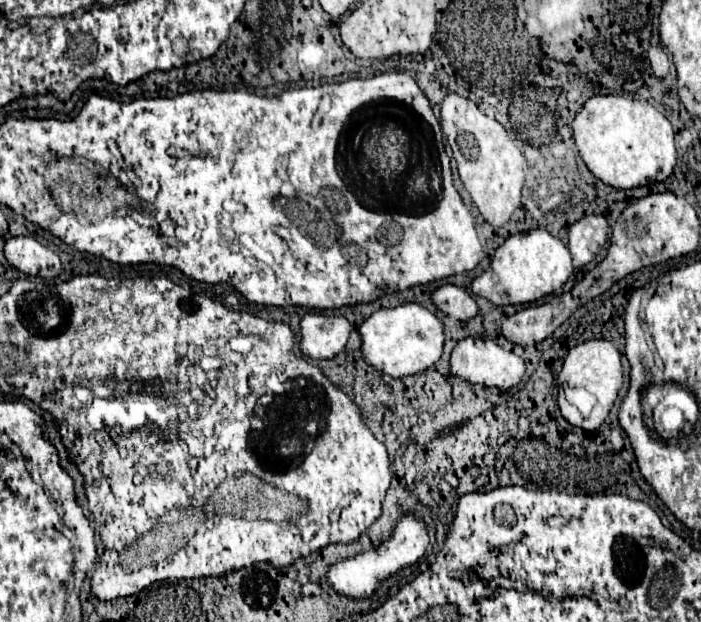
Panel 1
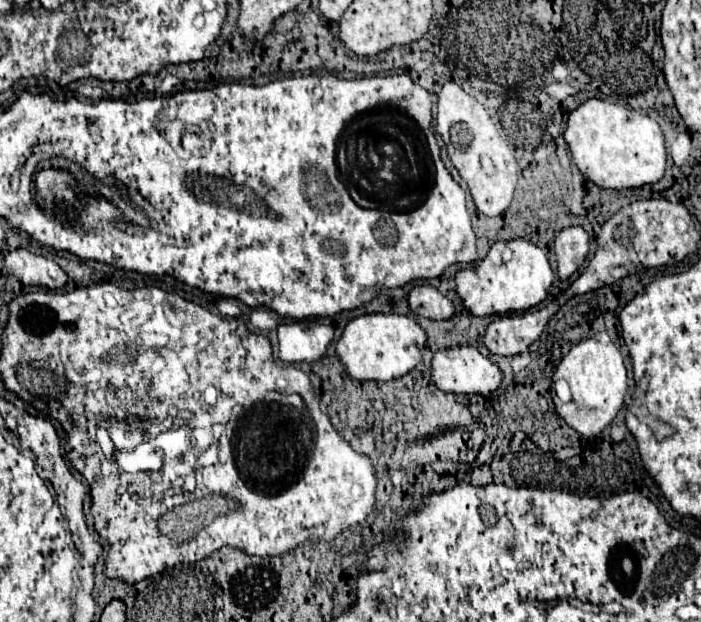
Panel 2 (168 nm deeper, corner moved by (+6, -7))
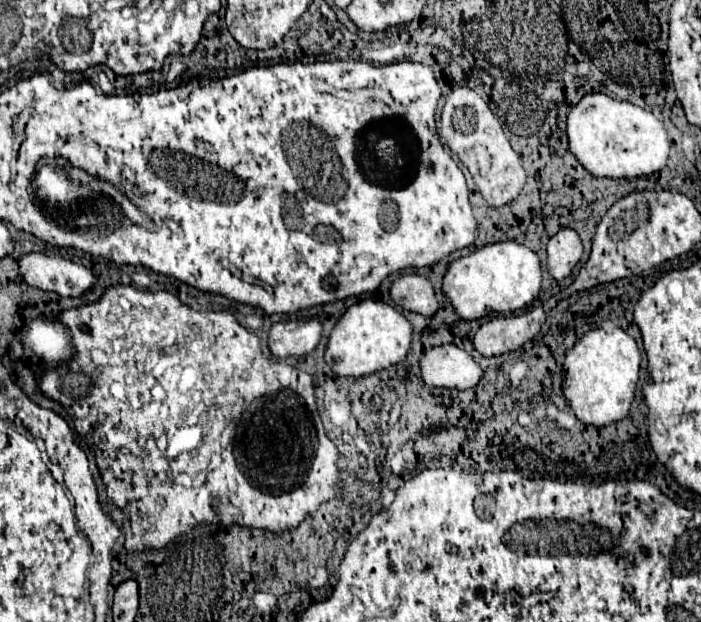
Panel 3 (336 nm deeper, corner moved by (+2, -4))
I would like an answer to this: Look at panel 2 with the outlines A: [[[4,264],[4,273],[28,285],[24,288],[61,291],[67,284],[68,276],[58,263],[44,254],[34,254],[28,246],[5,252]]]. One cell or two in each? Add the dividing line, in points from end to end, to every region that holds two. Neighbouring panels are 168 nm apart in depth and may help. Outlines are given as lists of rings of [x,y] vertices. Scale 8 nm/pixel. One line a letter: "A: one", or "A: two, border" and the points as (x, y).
A: one

